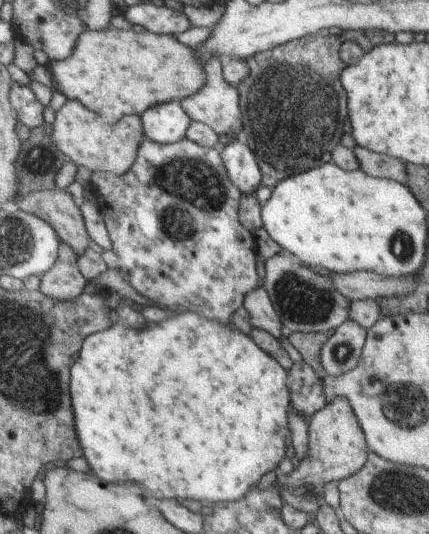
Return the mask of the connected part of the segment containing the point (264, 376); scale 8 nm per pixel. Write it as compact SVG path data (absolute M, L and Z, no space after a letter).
M184 312L178 316L171 314L172 318L150 324L148 328L132 328L127 323L114 323L114 326L89 335L84 341L78 354L78 360L73 362L70 368L69 398L73 411L73 426L75 436L80 446L82 456L90 467L90 474L102 482L130 483L138 482L146 486L148 490L156 492L151 496L156 502L162 494L162 498L174 498L176 500L194 499L197 501L208 500L210 504L224 504L224 501L240 500L251 487L256 485L260 478L278 468L278 464L286 456L286 452L292 445L288 419L291 411L289 393L289 373L270 354L260 349L252 337L249 337L236 328L228 330L217 319L206 318L206 326L182 326L174 324L174 318L205 318L194 313Z

